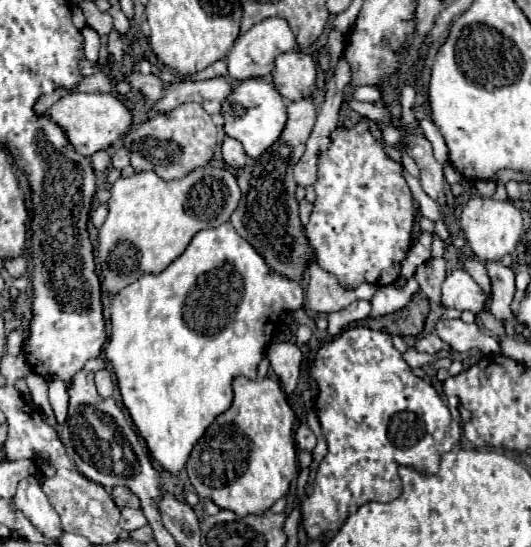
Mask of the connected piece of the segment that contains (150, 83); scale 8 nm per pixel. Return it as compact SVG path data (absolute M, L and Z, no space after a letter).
M131 74L129 82L131 82L137 90L141 90L147 98L151 98L151 100L159 100L159 98L165 94L163 82L161 82L157 76L153 76L153 74L149 74L149 76Z

